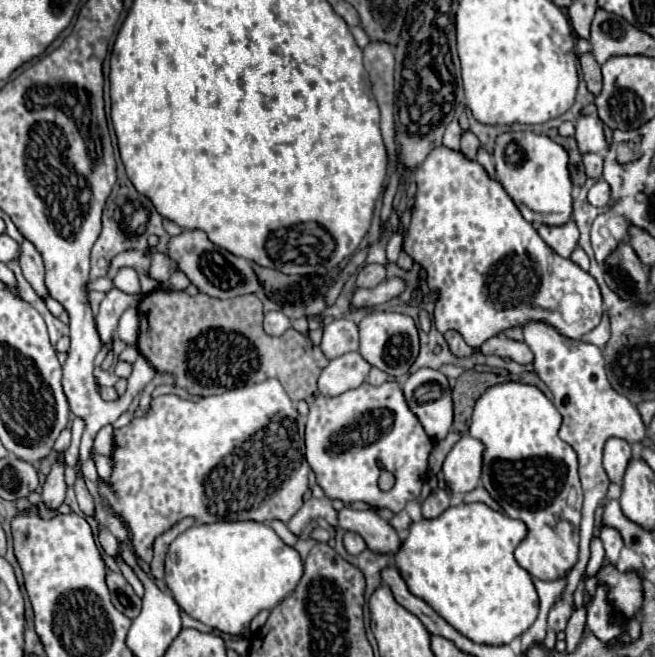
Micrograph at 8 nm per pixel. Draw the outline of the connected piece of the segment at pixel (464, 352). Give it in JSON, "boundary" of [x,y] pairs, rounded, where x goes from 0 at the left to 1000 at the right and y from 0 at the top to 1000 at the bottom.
{"boundary":[[[684,502],[678,510],[681,522],[684,522],[687,534],[699,545],[711,545],[719,540],[721,528],[718,528],[707,513],[695,502]]]}

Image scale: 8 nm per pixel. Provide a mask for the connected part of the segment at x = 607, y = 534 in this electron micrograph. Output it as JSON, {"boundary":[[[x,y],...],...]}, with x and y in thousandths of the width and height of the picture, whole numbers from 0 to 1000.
{"boundary":[[[919,802],[916,820],[919,820],[922,836],[925,836],[925,854],[937,854],[937,860],[940,860],[944,857],[947,836],[950,836],[950,817],[944,814],[944,808],[928,805],[928,802]]]}

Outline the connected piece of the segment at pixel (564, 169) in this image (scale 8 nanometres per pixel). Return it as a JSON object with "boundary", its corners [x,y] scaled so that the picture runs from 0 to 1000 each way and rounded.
{"boundary":[[[776,199],[760,205],[754,221],[757,272],[794,318],[803,336],[831,342],[858,342],[873,324],[873,279],[867,263],[867,233],[837,205]]]}

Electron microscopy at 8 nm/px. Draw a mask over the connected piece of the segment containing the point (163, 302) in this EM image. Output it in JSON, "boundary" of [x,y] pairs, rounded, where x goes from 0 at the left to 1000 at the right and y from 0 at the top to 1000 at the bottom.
{"boundary":[[[238,440],[217,452],[211,479],[214,537],[238,565],[263,565],[269,571],[269,586],[293,601],[333,601],[418,574],[452,613],[479,601],[482,580],[501,556],[489,528],[467,531],[467,516],[452,501],[440,501],[427,513],[406,510],[394,492],[391,449],[339,458],[315,452],[311,446],[293,452],[281,443]]]}

